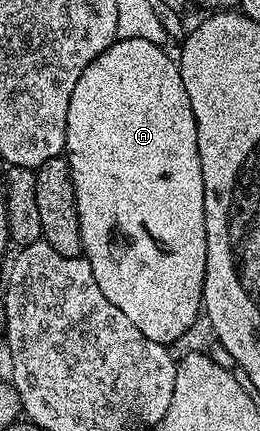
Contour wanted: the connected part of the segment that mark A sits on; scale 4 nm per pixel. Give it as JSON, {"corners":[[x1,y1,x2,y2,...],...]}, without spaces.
{"corners":[[118,38,112,42,87,68,83,68,83,76,79,76,79,84,75,84,75,92,71,92,71,104,67,104,67,140,65,154,69,160,69,171,75,188,75,204,79,212,79,232,83,236,83,256,91,264,91,272,95,272,95,284,99,284,103,296,147,336,147,340,155,340,166,344,174,344,203,314,203,284,207,268,207,232,205,231,205,189,203,188,203,168,199,160,199,144,197,143,197,125,195,112,191,112,191,100,187,96,187,88,183,88,181,67,165,55,160,46,151,44,151,40,138,38]]}

